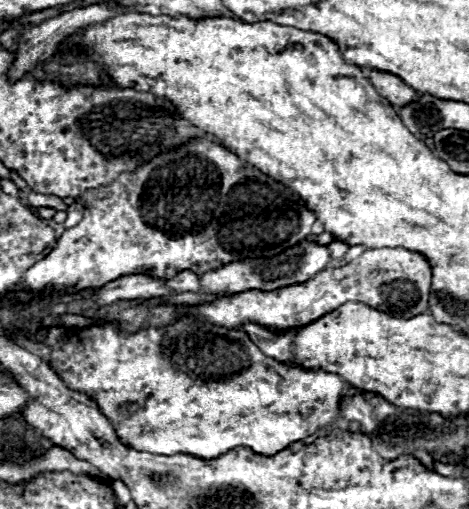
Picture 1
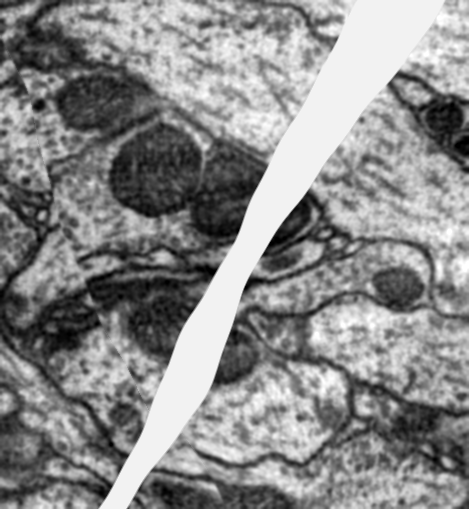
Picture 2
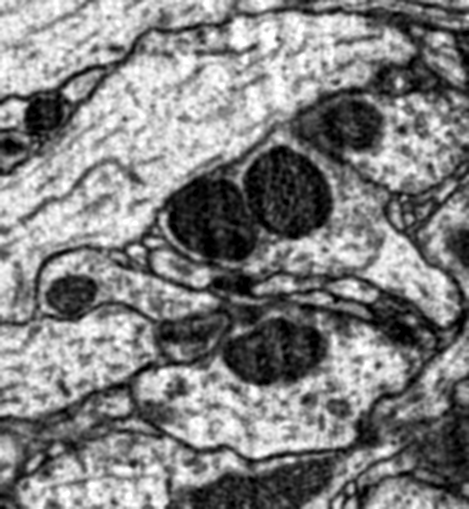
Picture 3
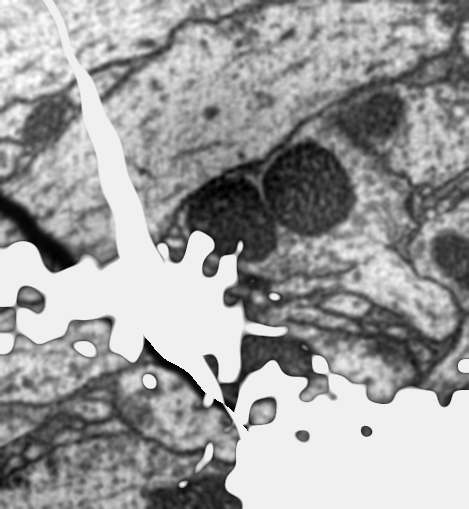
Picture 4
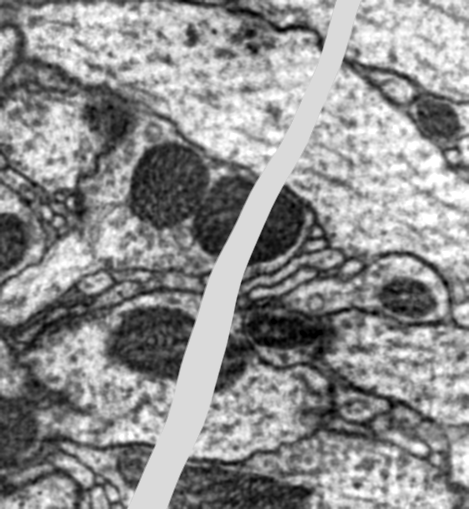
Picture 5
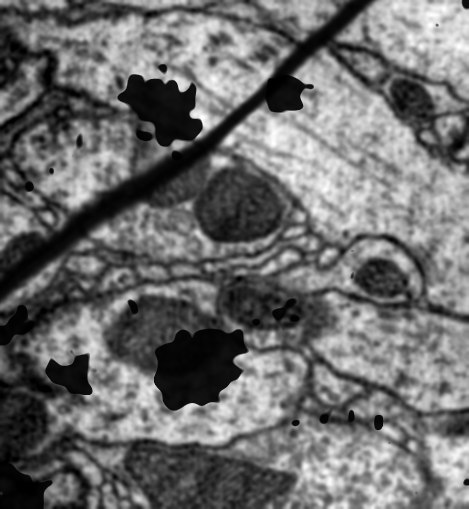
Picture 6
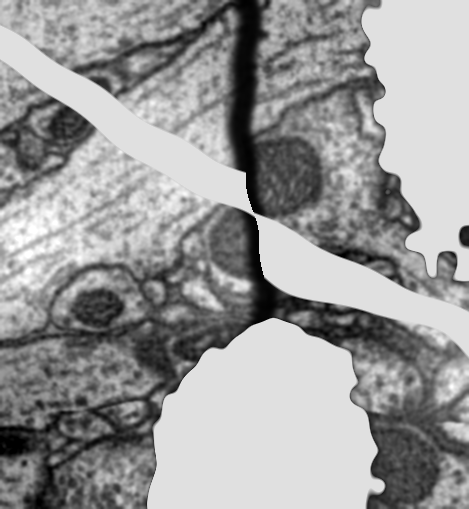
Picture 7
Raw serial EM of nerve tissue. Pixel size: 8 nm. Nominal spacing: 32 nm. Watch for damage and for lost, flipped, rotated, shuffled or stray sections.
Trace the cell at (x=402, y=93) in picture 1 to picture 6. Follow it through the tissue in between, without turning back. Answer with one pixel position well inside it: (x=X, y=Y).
(x=370, y=68)

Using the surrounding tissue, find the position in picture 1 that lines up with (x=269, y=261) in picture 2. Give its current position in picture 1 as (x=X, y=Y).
(x=266, y=268)

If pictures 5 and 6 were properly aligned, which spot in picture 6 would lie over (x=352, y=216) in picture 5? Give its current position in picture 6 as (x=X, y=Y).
(x=332, y=200)

